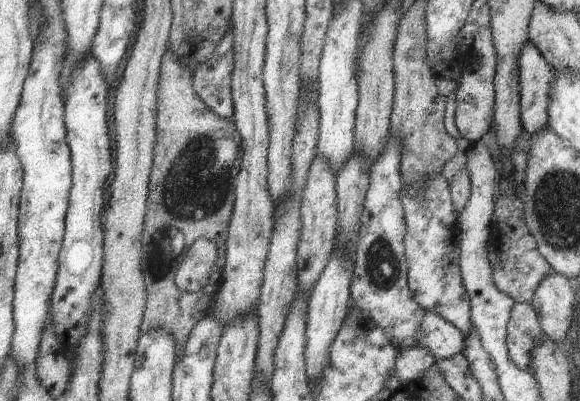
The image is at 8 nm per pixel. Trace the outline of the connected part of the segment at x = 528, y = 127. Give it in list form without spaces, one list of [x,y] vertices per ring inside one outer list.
[[[528,40],[517,58],[520,64],[520,121],[529,136],[547,128],[547,92],[553,82],[553,71],[540,51]]]

